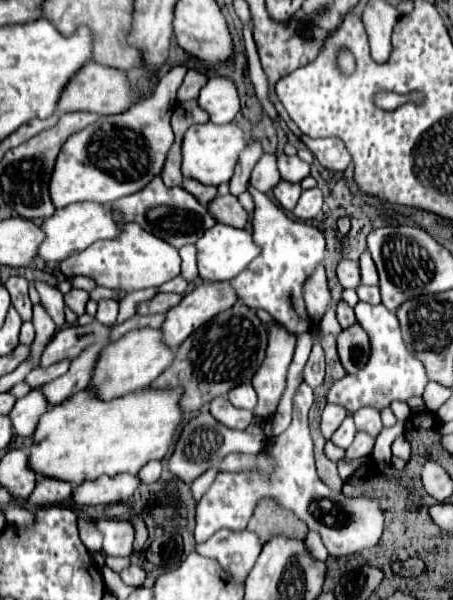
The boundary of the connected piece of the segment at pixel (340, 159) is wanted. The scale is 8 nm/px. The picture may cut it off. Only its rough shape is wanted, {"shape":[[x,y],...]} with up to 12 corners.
{"shape":[[275,104],[279,118],[315,154],[321,166],[343,172],[351,154],[339,138],[309,138]]}

